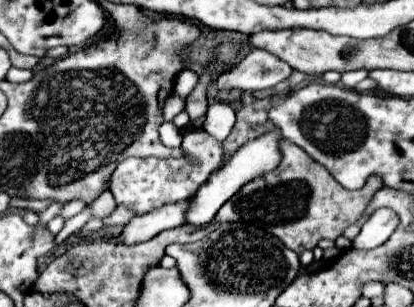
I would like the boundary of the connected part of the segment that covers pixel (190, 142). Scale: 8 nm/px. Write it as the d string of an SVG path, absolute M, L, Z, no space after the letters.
M203 129L185 131L181 147L183 147L185 155L179 159L129 157L123 163L119 163L115 173L111 175L111 183L109 183L109 189L115 197L115 201L125 205L127 209L135 211L137 215L143 215L161 205L193 197L197 193L197 189L209 179L209 175L223 165L223 147L217 139L213 139Z

